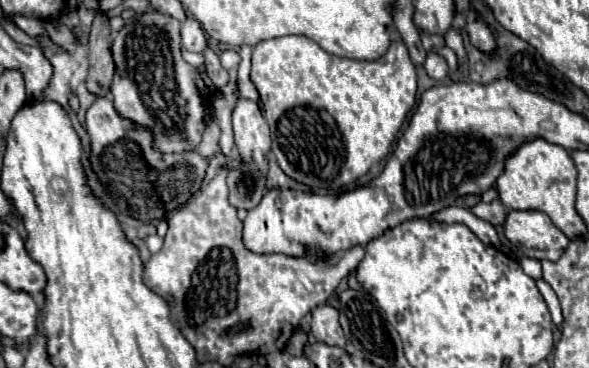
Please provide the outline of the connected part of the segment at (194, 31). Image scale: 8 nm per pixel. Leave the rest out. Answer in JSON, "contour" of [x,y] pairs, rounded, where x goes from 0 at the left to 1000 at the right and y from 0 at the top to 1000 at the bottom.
{"contour":[[[317,46],[314,63],[307,68],[307,106],[311,106],[311,128],[314,128],[317,139],[345,144],[345,139],[351,133],[348,90],[345,90],[341,68],[338,68],[328,46]]]}

